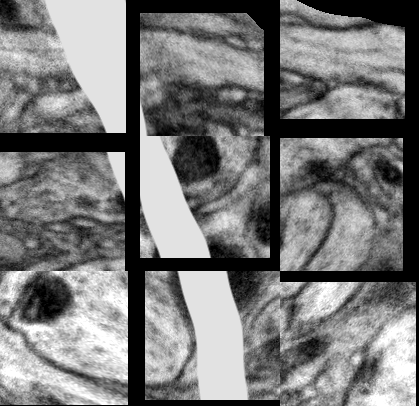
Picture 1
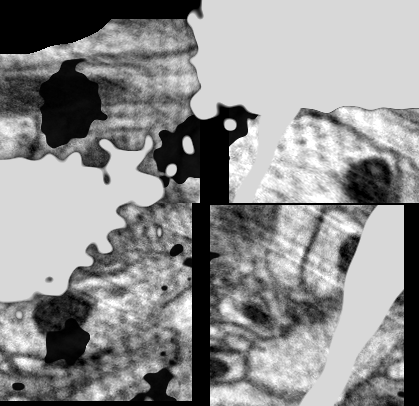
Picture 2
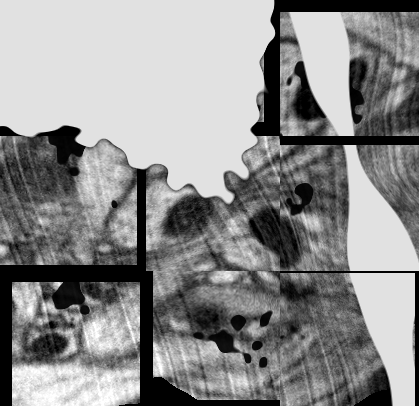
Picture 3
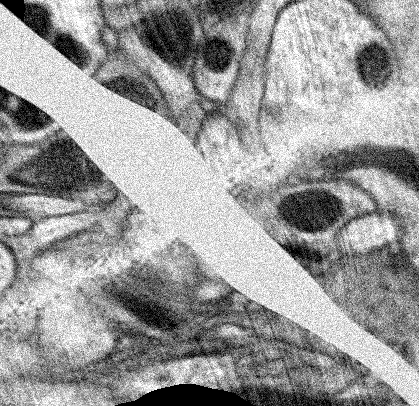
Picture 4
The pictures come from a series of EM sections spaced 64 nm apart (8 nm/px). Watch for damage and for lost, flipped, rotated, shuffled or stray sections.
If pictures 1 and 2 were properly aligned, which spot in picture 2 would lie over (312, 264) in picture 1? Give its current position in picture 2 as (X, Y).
(309, 233)

